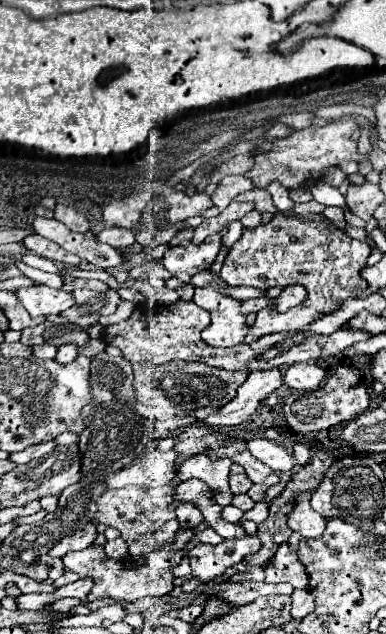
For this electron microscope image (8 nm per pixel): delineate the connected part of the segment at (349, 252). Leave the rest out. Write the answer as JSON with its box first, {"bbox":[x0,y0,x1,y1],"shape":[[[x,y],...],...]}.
{"bbox":[220,213,370,313],"shape":[[[280,213],[266,225],[244,229],[242,237],[230,249],[220,277],[228,285],[244,285],[250,281],[252,287],[276,287],[276,285],[302,285],[308,291],[304,305],[332,313],[340,309],[348,297],[362,297],[368,283],[360,277],[360,269],[366,265],[370,245],[354,241],[340,229],[330,229],[324,223],[308,223]]]}

